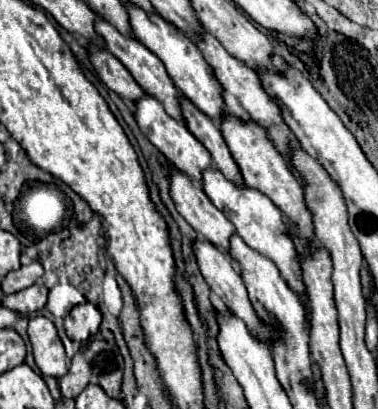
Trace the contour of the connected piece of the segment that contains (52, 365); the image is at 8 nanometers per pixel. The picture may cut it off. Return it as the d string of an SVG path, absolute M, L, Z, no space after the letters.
M32 316L28 324L28 338L34 350L36 366L42 374L60 378L68 372L68 358L52 320L46 316Z

